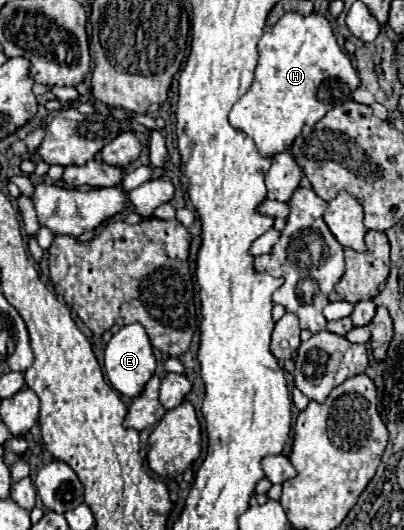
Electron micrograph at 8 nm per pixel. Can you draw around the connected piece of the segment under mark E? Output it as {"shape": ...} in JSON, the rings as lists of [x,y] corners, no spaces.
{"shape":[[[140,323],[124,325],[108,343],[106,347],[106,357],[104,357],[104,369],[106,375],[116,391],[120,391],[126,397],[138,397],[144,391],[144,385],[156,371],[156,357],[152,343]]]}

